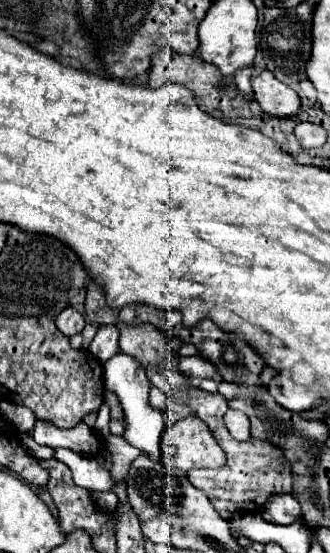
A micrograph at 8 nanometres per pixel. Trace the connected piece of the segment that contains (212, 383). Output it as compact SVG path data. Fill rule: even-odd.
M182 357L180 371L190 379L194 387L210 393L216 393L218 385L222 383L222 375L218 375L218 369L202 357Z

